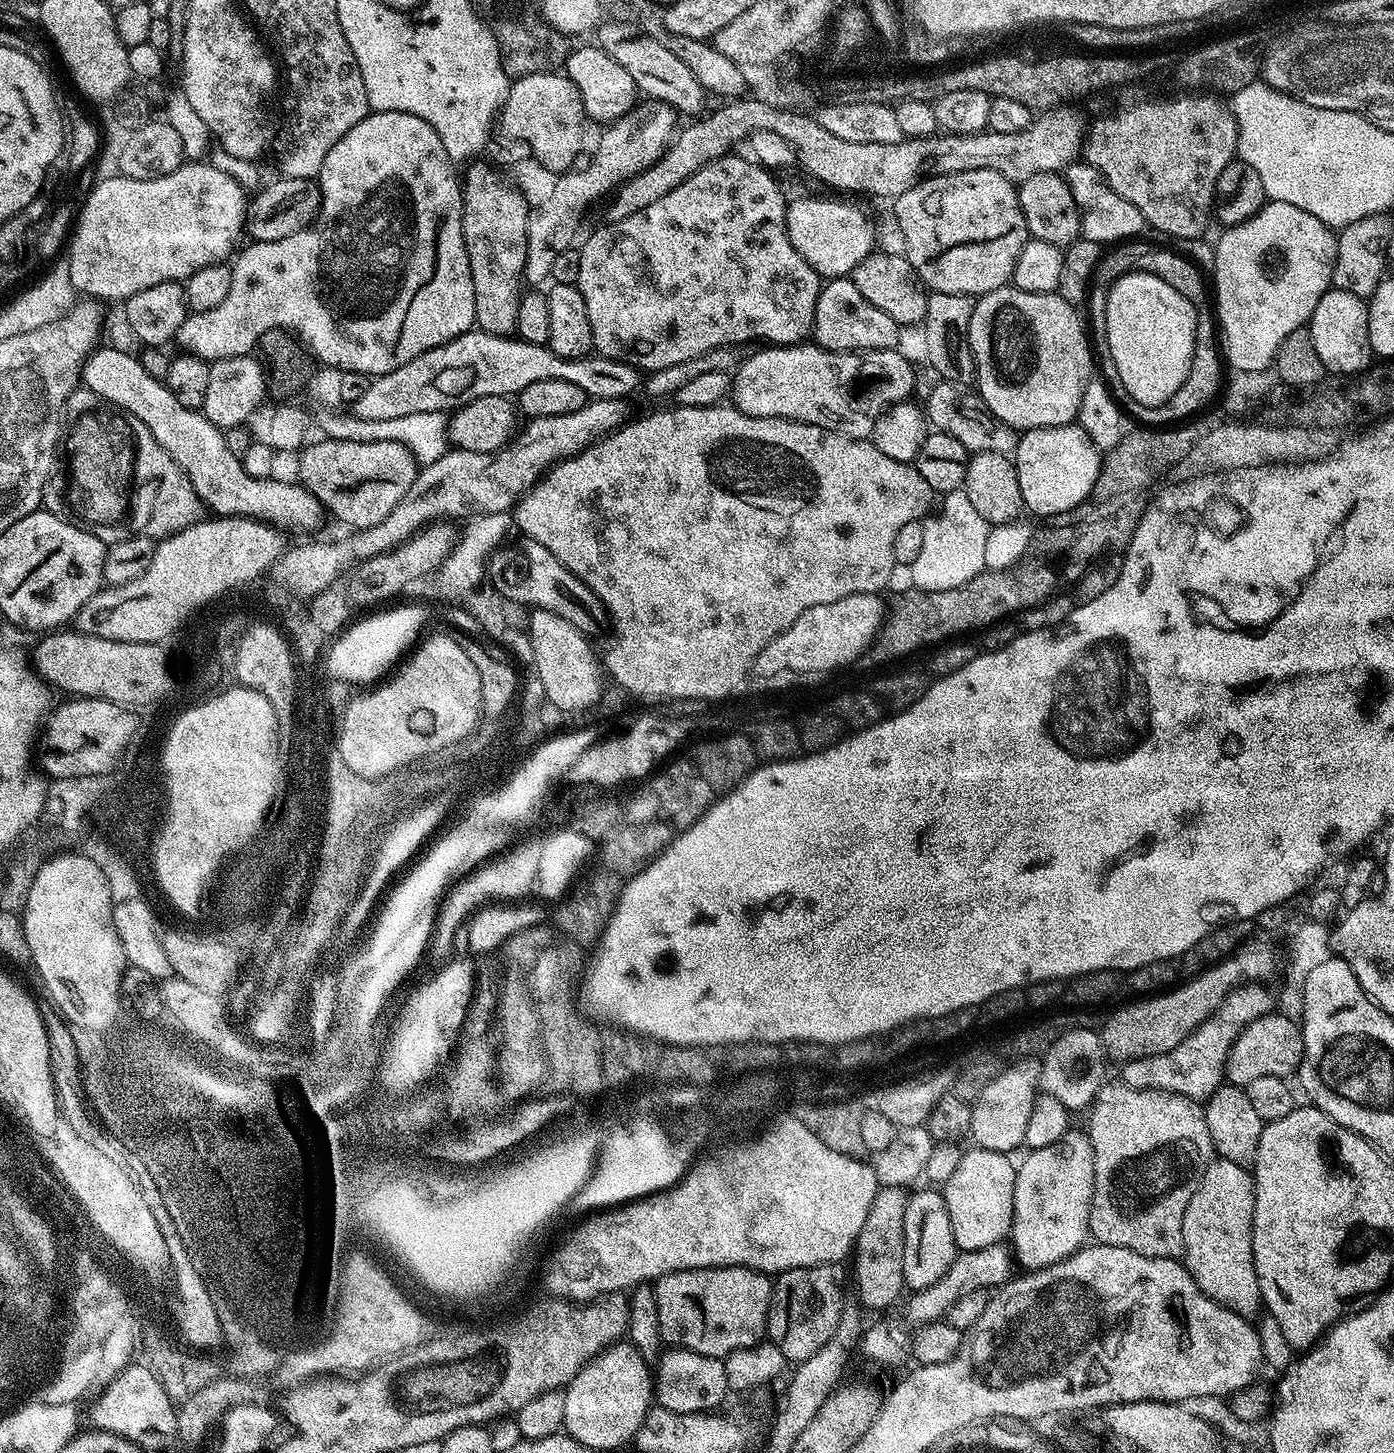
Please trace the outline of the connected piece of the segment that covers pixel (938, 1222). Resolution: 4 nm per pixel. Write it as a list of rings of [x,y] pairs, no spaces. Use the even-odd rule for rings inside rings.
[[[928,1190],[932,1192],[912,1192],[908,1198],[906,1206],[906,1226],[904,1227],[904,1258],[902,1266],[904,1270],[904,1283],[909,1289],[915,1290],[925,1288],[926,1286],[934,1286],[934,1282],[938,1282],[938,1278],[942,1278],[942,1274],[946,1274],[946,1270],[950,1270],[950,1266],[954,1262],[954,1258],[958,1254],[956,1243],[954,1242],[954,1230],[950,1222],[950,1214],[946,1210],[946,1202],[943,1195],[936,1190]]]

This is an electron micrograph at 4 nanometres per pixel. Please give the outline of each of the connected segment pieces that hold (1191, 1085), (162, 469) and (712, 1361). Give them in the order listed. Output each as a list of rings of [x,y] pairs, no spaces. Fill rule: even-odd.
[[[1220,1018],[1210,1019],[1202,1026],[1198,1026],[1198,1030],[1191,1032],[1182,1043],[1174,1046],[1174,1050],[1166,1054],[1154,1054],[1146,1058],[1123,1061],[1119,1065],[1119,1079],[1126,1086],[1138,1090],[1157,1088],[1182,1094],[1191,1100],[1207,1102],[1214,1094],[1214,1090],[1218,1090],[1220,1085],[1225,1083],[1224,1067],[1233,1039],[1231,1031],[1224,1032],[1224,1024]]]
[[[157,441],[144,444],[140,450],[142,464],[158,464],[162,458],[164,458],[164,466],[158,466],[152,476],[152,478],[162,478],[162,480],[148,482],[146,486],[142,486],[140,494],[136,494],[136,504],[132,504],[132,528],[140,528],[140,536],[153,538],[170,536],[174,532],[189,528],[202,516],[202,505],[198,494],[184,477],[184,472],[174,462],[174,458],[170,458],[170,454],[166,454],[166,450],[162,450],[162,446],[158,446]]]
[[[677,1347],[663,1353],[654,1380],[654,1400],[659,1407],[674,1410],[678,1414],[710,1412],[719,1409],[727,1396],[730,1396],[730,1389],[721,1357],[703,1356]]]

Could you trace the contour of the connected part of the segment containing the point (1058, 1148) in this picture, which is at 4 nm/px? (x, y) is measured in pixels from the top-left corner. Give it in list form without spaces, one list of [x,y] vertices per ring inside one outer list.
[[[1070,1130],[1054,1146],[1042,1146],[1031,1149],[1024,1161],[1019,1161],[1016,1169],[1016,1185],[1014,1186],[1014,1210],[1010,1248],[1014,1260],[1024,1270],[1048,1268],[1052,1264],[1065,1260],[1079,1252],[1089,1239],[1088,1215],[1094,1194],[1094,1150],[1087,1135],[1083,1131]]]

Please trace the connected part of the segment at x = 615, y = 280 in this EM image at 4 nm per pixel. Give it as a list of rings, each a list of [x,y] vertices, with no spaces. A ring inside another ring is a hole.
[[[729,154],[719,156],[716,160],[709,160],[706,166],[702,166],[693,176],[686,178],[686,182],[682,182],[678,186],[674,186],[674,190],[670,190],[670,194],[662,194],[662,198],[658,198],[658,202],[650,202],[650,206],[646,206],[646,210],[638,210],[638,214],[630,214],[630,218],[622,218],[613,224],[605,223],[604,228],[600,228],[597,232],[592,232],[588,236],[588,241],[582,244],[580,248],[580,269],[578,270],[578,282],[576,287],[580,289],[582,298],[586,298],[586,314],[590,314],[590,330],[592,331],[592,347],[599,355],[606,359],[619,360],[621,364],[631,364],[637,370],[647,370],[648,372],[657,372],[666,366],[678,366],[678,362],[690,362],[690,358],[698,358],[707,352],[713,352],[716,348],[732,348],[736,344],[748,344],[751,340],[764,340],[768,346],[783,346],[786,344],[798,344],[807,341],[813,335],[816,326],[816,307],[818,306],[818,298],[820,297],[820,289],[822,287],[822,277],[812,269],[810,262],[806,262],[806,258],[802,256],[794,248],[791,238],[788,236],[788,226],[786,224],[786,199],[780,193],[780,188],[776,185],[776,180],[771,171],[765,168],[763,164],[755,159],[747,158],[743,160],[737,154]]]

